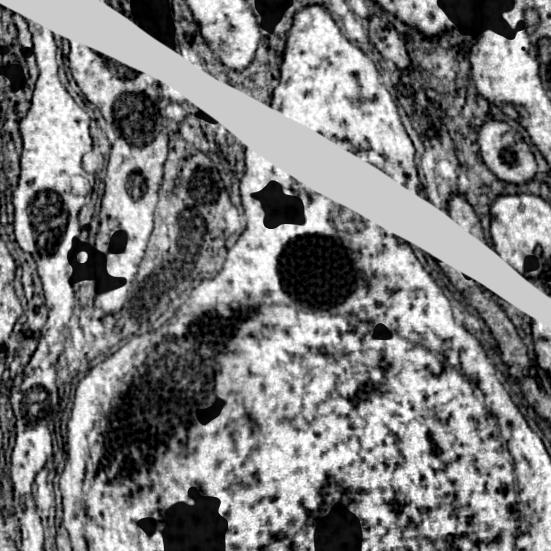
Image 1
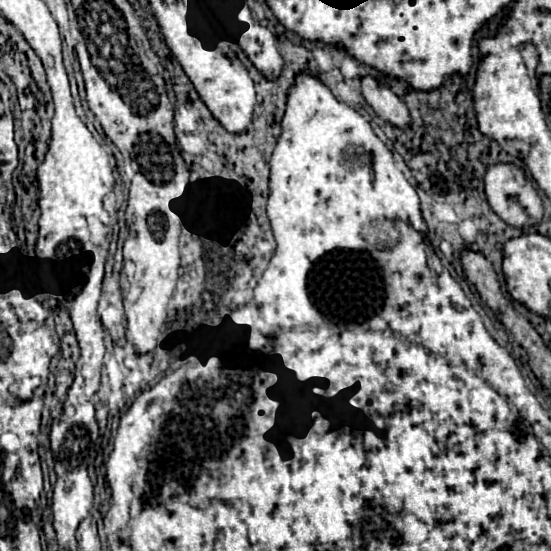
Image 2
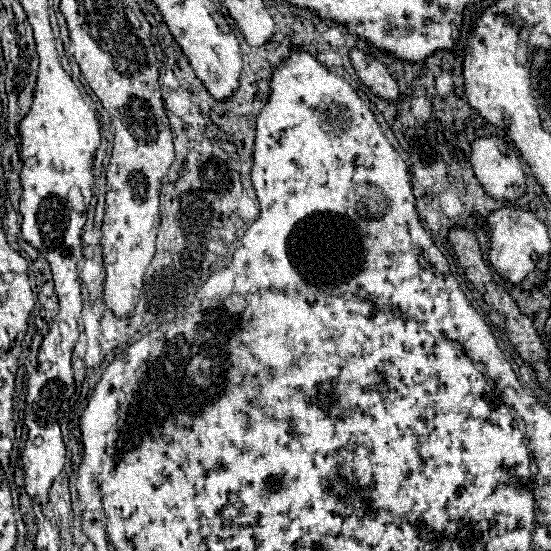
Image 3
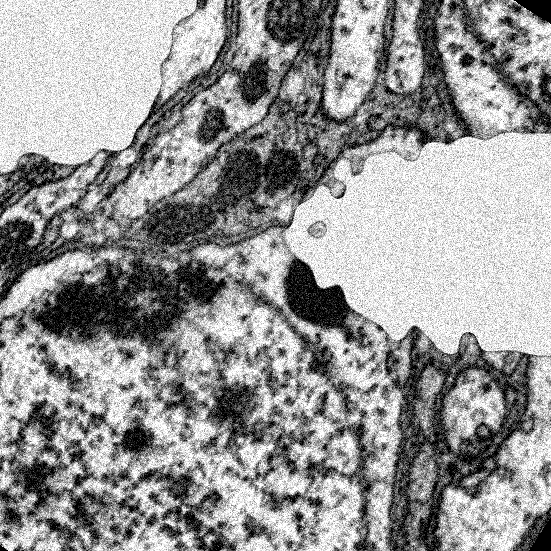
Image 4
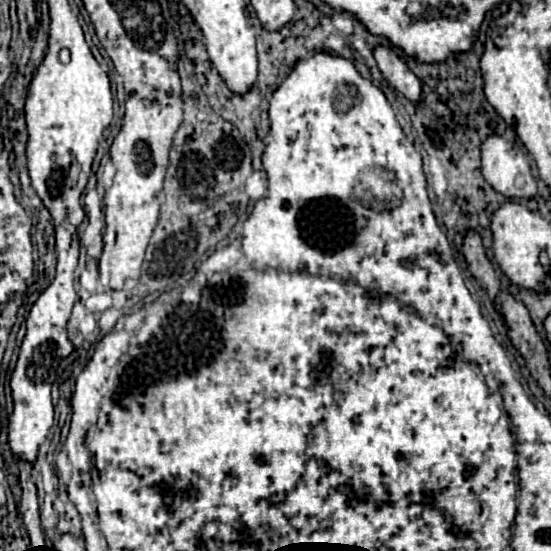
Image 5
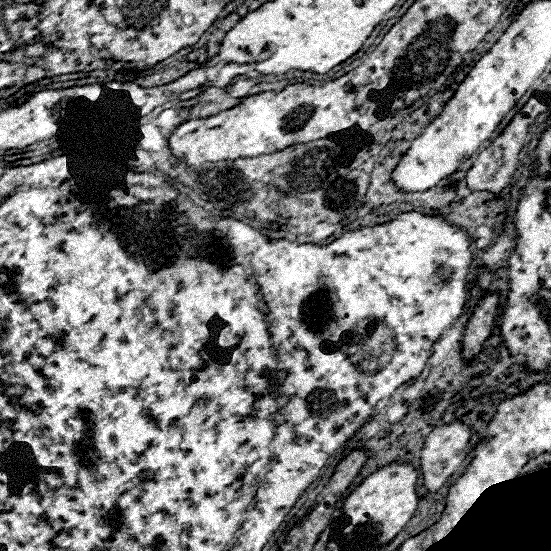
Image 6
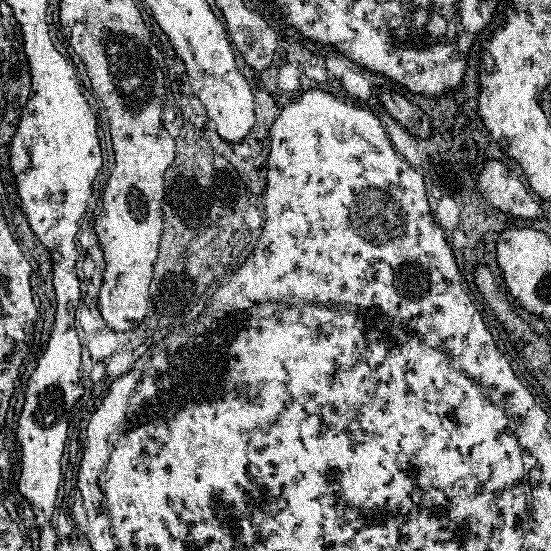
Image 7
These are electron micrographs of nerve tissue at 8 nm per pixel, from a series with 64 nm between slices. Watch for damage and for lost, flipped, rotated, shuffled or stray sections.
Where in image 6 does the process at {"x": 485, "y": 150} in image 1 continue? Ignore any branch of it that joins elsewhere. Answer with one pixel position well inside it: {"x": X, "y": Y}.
{"x": 443, "y": 451}

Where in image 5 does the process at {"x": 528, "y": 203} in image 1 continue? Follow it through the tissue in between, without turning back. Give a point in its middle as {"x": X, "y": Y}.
{"x": 520, "y": 235}

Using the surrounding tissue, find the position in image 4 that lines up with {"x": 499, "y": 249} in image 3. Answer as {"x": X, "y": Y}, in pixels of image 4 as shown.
{"x": 456, "y": 397}

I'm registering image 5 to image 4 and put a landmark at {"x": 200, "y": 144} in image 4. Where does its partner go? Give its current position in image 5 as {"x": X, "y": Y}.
{"x": 146, "y": 175}

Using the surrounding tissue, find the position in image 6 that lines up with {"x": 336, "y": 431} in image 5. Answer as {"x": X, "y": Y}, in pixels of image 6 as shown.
{"x": 137, "y": 408}

